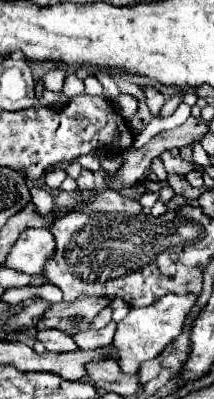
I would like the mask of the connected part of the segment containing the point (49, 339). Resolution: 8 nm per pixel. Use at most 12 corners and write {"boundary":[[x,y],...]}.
{"boundary":[[42,330],[36,338],[48,352],[78,350],[74,338],[60,330]]}

